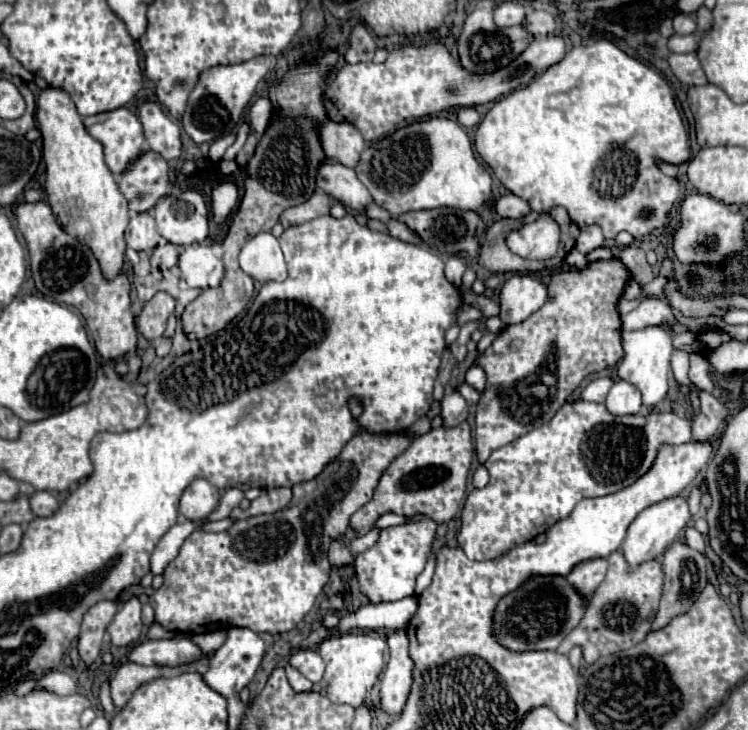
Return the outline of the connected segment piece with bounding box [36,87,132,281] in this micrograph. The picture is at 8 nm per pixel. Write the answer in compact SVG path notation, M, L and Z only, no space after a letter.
M48 87L40 93L36 103L36 123L44 139L48 203L64 231L90 247L104 277L112 281L122 273L124 253L132 248L124 241L130 219L128 203L124 195L120 195L120 189L104 163L104 149L84 129L82 117L66 91Z

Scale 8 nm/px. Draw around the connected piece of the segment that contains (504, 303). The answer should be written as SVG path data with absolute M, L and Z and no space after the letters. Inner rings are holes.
M514 273L500 289L500 315L504 325L522 323L548 299L546 285L534 274Z

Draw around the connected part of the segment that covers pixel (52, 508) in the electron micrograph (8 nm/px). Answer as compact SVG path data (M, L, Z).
M36 491L30 497L30 507L32 507L34 515L38 515L38 517L50 517L50 515L56 513L58 501L56 501L54 493L50 493L50 491Z

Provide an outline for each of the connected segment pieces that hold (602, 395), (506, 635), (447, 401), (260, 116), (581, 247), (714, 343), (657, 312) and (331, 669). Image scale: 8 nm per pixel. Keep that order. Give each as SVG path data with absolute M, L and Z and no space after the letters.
M600 377L600 379L594 379L582 393L580 393L580 399L582 401L592 401L592 403L604 403L610 387L612 387L612 379L608 377Z
M532 575L516 591L504 595L494 611L494 639L514 651L554 651L562 639L580 623L586 599L562 575Z
M452 391L452 393L444 395L440 417L444 421L444 427L456 427L458 423L466 421L468 405L464 403L464 397L458 391Z
M258 97L258 99L252 103L252 107L250 107L250 127L252 127L258 135L264 133L264 127L266 127L266 123L268 123L268 119L272 117L272 111L274 111L274 107L272 107L270 99L266 99L266 97Z
M588 225L588 227L582 227L580 229L580 237L578 237L578 241L576 241L576 249L580 251L580 253L590 253L592 249L596 249L596 247L602 247L604 245L604 235L602 235L602 231L600 231L600 227L596 227L596 225Z
M706 331L706 333L702 333L702 341L706 343L706 347L710 347L710 349L714 349L714 347L718 347L720 343L724 343L724 341L728 341L730 337L726 335L726 333L720 333L720 331Z
M658 299L642 301L632 313L622 315L622 325L630 325L630 329L646 329L646 327L652 327L652 325L658 325L662 319L670 321L674 325L676 333L684 331L684 327L680 327L676 323L676 319L672 315L672 309Z
M348 633L338 639L326 639L320 643L320 657L326 663L326 673L322 677L322 687L328 693L332 703L348 703L360 707L366 693L378 681L378 675L384 669L384 649L386 637L380 633Z

